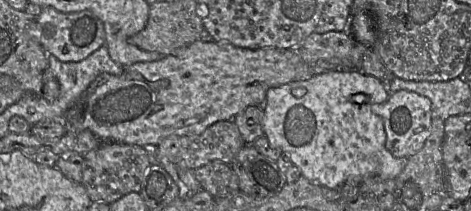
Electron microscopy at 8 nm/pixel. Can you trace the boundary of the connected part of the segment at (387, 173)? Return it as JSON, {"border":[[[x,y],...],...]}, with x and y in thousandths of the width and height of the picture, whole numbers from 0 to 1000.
{"border":[[[737,332],[690,336],[643,384],[626,384],[614,398],[575,417],[565,441],[565,474],[556,507],[561,526],[558,645],[569,659],[573,687],[582,706],[592,711],[599,739],[607,739],[628,791],[635,796],[641,839],[654,848],[667,872],[675,872],[682,886],[711,896],[722,886],[741,848],[766,853],[769,844],[788,829],[800,829],[817,848],[841,848],[854,820],[856,801],[860,801],[866,749],[841,749],[824,716],[817,687],[820,626],[813,564],[807,545],[794,536],[794,517],[798,517],[798,502],[820,483],[830,441],[832,436],[824,427],[824,412],[805,374],[762,336]]]}

